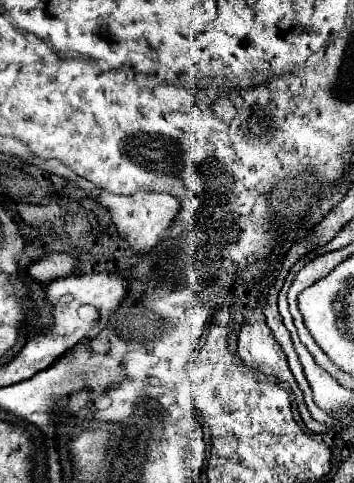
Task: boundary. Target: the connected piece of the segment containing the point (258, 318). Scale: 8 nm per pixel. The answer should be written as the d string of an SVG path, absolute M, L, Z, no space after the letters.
M260 307L252 309L248 323L242 327L242 331L240 331L240 335L238 335L238 355L240 355L242 363L244 363L246 367L250 367L252 371L258 371L258 373L262 373L262 375L266 375L266 377L274 377L276 381L286 383L286 385L292 389L294 399L296 399L296 405L298 405L298 411L300 411L300 417L302 417L302 421L306 423L308 429L314 429L314 433L328 433L328 431L330 431L326 425L314 421L312 415L310 415L310 411L308 411L308 407L304 407L302 391L300 391L298 383L296 383L296 379L292 377L292 373L290 373L290 369L288 369L288 363L286 363L286 355L284 355L284 351L280 349L278 341L274 339L270 327L266 325L266 319L264 319L264 313L262 313Z

